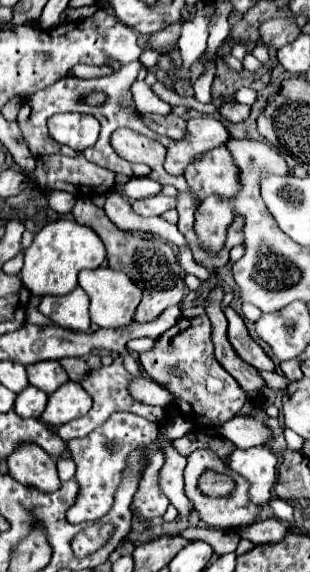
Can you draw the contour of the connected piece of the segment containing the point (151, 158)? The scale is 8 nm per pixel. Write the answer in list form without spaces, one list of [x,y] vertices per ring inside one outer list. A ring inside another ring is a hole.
[[[117,129],[111,137],[111,147],[115,149],[115,153],[119,157],[123,157],[131,163],[149,165],[152,169],[150,178],[159,181],[161,185],[172,185],[178,189],[179,193],[191,191],[185,177],[169,175],[164,170],[165,147],[159,141],[149,139],[131,129]]]

